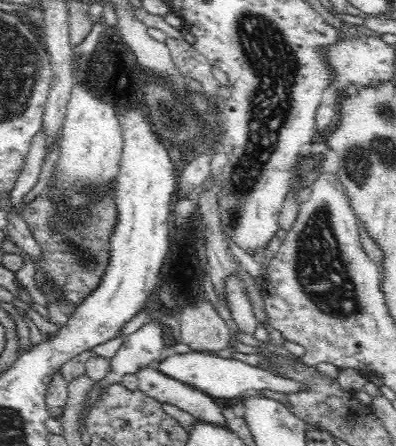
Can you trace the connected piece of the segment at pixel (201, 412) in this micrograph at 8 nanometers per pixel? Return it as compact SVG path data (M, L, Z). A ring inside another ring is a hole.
M139 364L131 373L137 379L136 388L147 396L189 412L199 423L229 430L222 408L209 395L149 364Z

